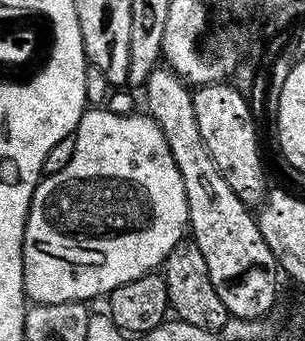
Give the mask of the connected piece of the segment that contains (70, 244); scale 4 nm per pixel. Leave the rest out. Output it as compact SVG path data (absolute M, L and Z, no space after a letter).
M91 109L79 123L79 130L75 132L75 152L73 161L61 169L61 173L47 175L35 190L31 202L31 212L27 218L25 241L23 242L23 273L26 277L26 291L28 300L36 306L59 305L71 303L91 303L93 299L108 298L121 285L129 285L141 277L158 272L166 264L168 257L177 249L177 245L184 242L191 225L189 213L189 197L185 193L185 181L181 177L181 169L167 140L167 132L154 119L143 115L114 115L108 109Z

